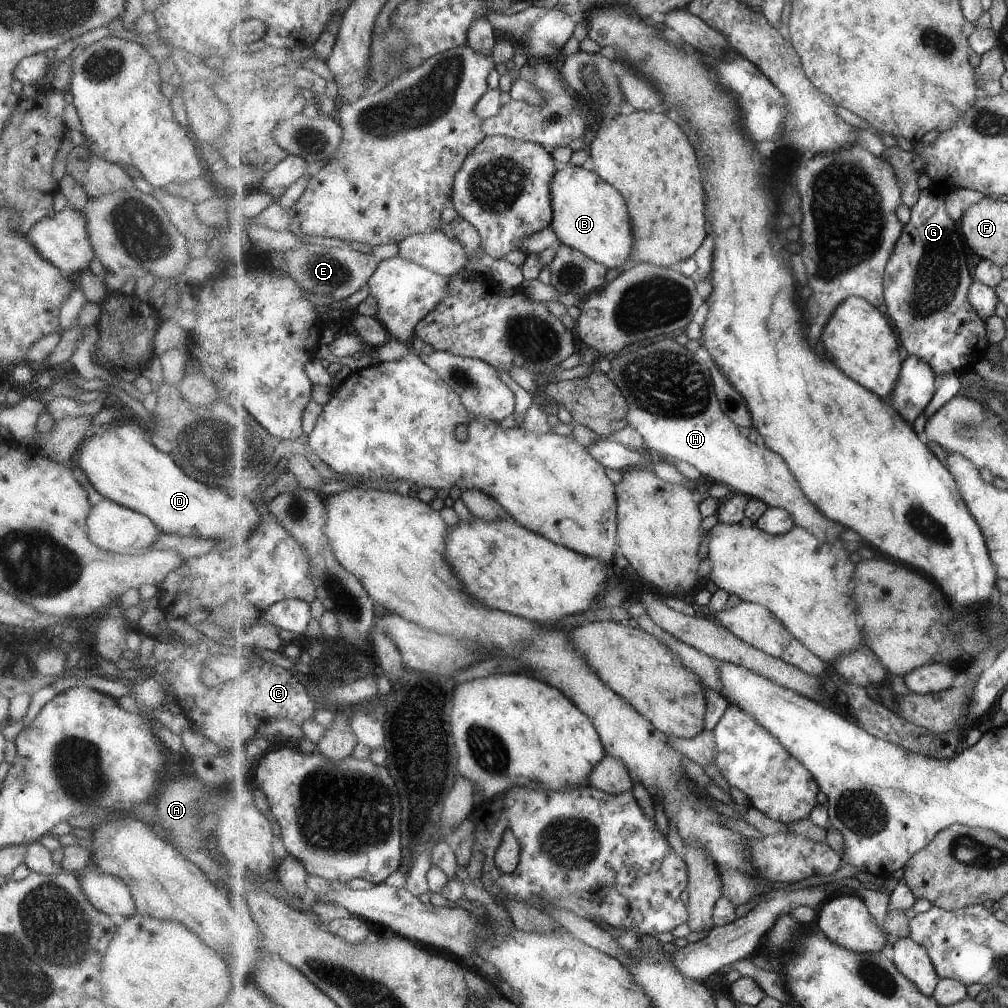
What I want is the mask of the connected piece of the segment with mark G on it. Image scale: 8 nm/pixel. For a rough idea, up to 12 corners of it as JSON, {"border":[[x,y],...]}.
{"border":[[921,190],[886,266],[884,313],[939,380],[985,359],[970,249]]}

